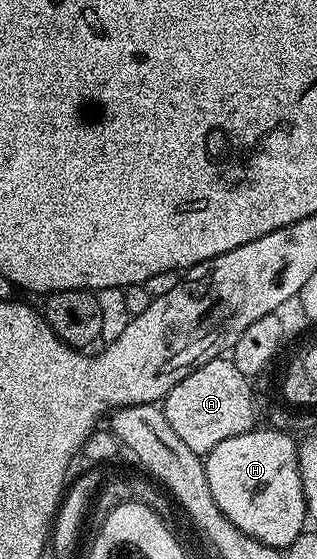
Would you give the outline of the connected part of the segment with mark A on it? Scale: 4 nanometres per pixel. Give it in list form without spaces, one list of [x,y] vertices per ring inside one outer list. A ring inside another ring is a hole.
[[[218,358],[199,366],[189,372],[183,382],[179,382],[163,401],[163,411],[167,422],[171,422],[171,430],[183,438],[183,443],[191,446],[198,454],[207,454],[219,446],[219,442],[227,442],[227,438],[235,438],[244,432],[252,432],[255,427],[255,413],[253,411],[253,388],[250,377],[239,374],[232,359]]]

